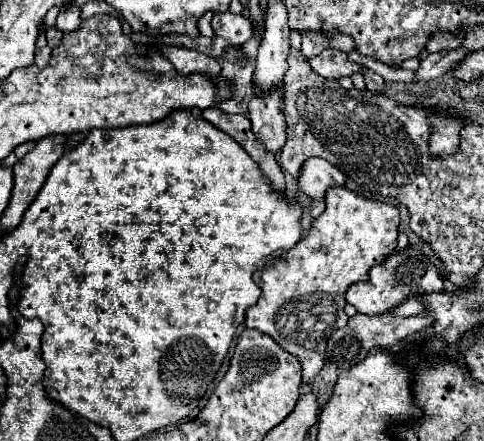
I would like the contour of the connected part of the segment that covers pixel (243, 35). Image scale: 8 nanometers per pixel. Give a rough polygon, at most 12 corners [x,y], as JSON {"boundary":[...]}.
{"boundary":[[216,13],[214,35],[232,45],[252,37],[250,21],[244,15]]}

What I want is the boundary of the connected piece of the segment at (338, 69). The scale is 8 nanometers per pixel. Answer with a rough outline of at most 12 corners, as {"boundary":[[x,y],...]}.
{"boundary":[[326,49],[310,59],[312,69],[326,79],[360,73],[338,49]]}

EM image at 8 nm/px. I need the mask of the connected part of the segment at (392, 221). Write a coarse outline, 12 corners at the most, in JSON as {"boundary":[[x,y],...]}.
{"boundary":[[346,187],[268,261],[246,327],[304,387],[348,321],[346,289],[396,249],[396,207]]}

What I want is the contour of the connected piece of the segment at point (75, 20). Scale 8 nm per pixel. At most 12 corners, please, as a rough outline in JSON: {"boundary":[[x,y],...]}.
{"boundary":[[66,5],[60,9],[56,27],[76,31],[82,25],[80,7]]}

